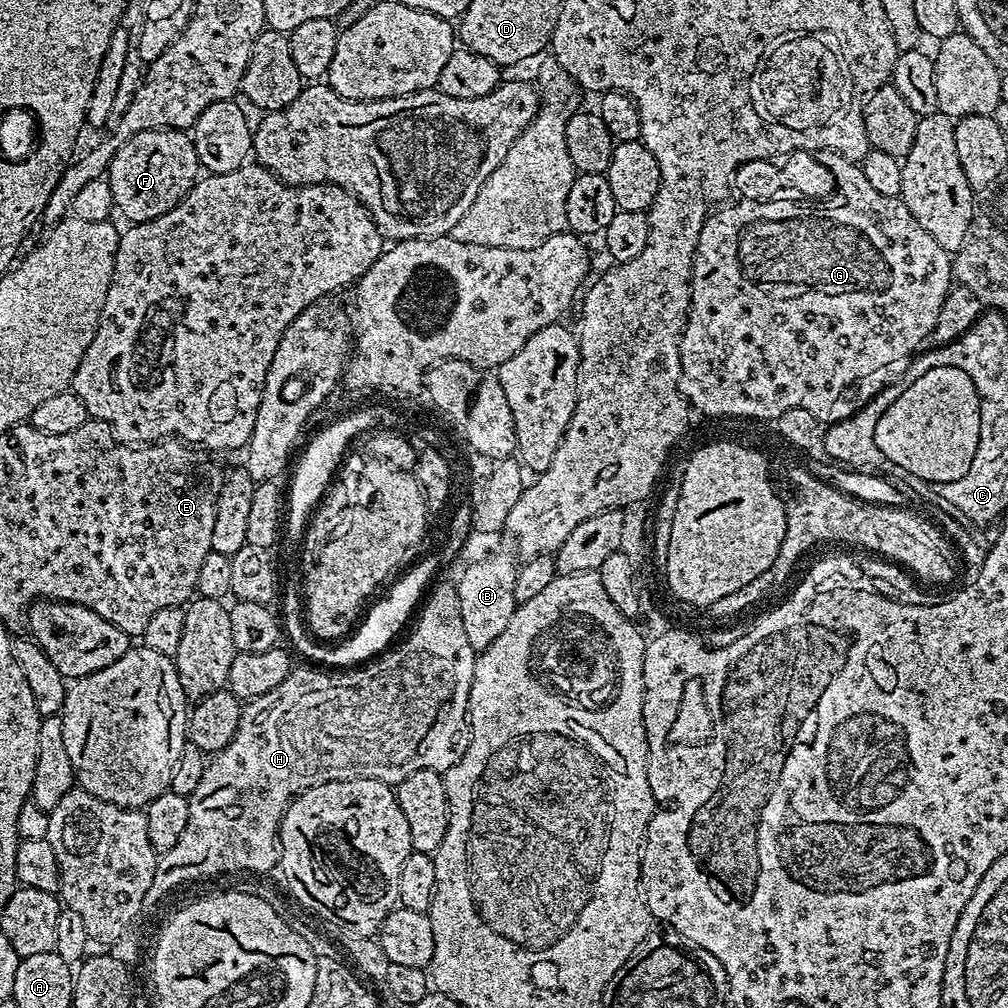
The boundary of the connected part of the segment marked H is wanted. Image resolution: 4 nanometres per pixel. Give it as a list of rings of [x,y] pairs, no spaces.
[[[434,588],[427,593],[426,599],[415,617],[415,620],[417,619],[416,625],[414,625],[415,620],[411,625],[411,628],[413,627],[412,633],[408,637],[405,635],[399,641],[399,644],[401,643],[400,648],[396,648],[397,646],[389,647],[379,656],[359,666],[349,667],[347,670],[328,671],[320,666],[293,667],[287,678],[278,686],[274,686],[274,690],[256,696],[241,707],[238,730],[234,734],[234,738],[223,750],[211,757],[210,763],[205,767],[202,774],[202,782],[198,782],[198,786],[188,797],[186,830],[182,830],[179,841],[173,848],[176,855],[178,854],[179,862],[183,864],[183,869],[199,868],[207,871],[210,878],[216,878],[219,872],[268,872],[271,868],[275,869],[279,865],[280,820],[283,818],[284,809],[288,807],[294,794],[303,792],[305,788],[313,788],[316,784],[325,783],[329,778],[336,778],[341,774],[348,778],[381,780],[383,784],[395,786],[401,784],[410,774],[428,768],[431,764],[445,764],[449,769],[464,757],[470,739],[468,699],[470,698],[470,686],[474,678],[474,666],[478,652],[470,646],[466,634],[458,630],[457,601],[452,598],[444,600],[443,590]]]

